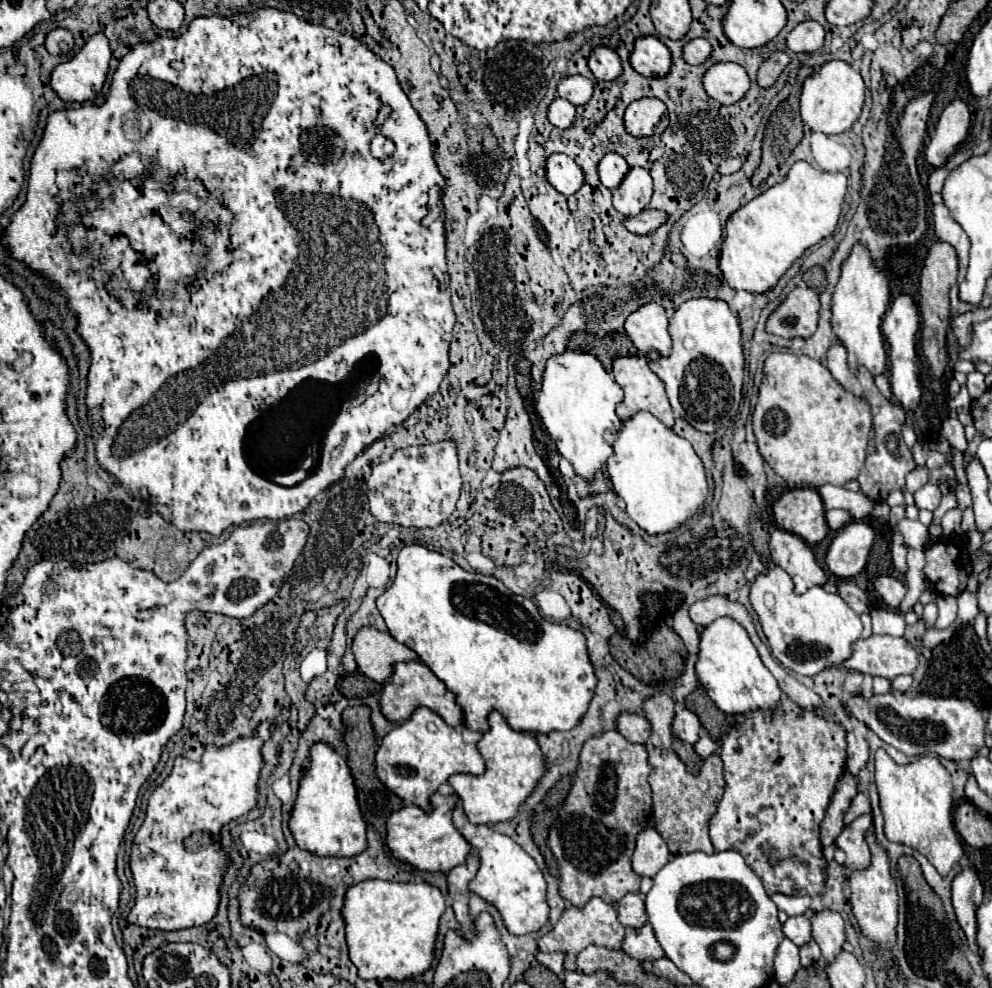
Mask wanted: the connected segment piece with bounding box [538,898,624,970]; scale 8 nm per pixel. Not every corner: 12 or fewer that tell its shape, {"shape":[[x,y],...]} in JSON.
{"shape":[[600,898],[566,906],[540,952],[566,952],[574,970],[588,946],[618,950],[624,926]]}

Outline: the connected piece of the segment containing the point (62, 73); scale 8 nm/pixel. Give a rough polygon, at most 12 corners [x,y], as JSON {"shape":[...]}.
{"shape":[[102,32],[52,70],[54,92],[92,100],[104,86],[112,50]]}

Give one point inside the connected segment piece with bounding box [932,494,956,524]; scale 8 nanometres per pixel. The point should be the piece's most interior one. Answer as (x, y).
(949, 501)

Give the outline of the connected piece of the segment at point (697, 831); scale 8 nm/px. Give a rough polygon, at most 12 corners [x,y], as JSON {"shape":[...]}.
{"shape":[[674,700],[642,702],[656,830],[672,854],[714,852],[722,760],[698,776],[672,750]]}

